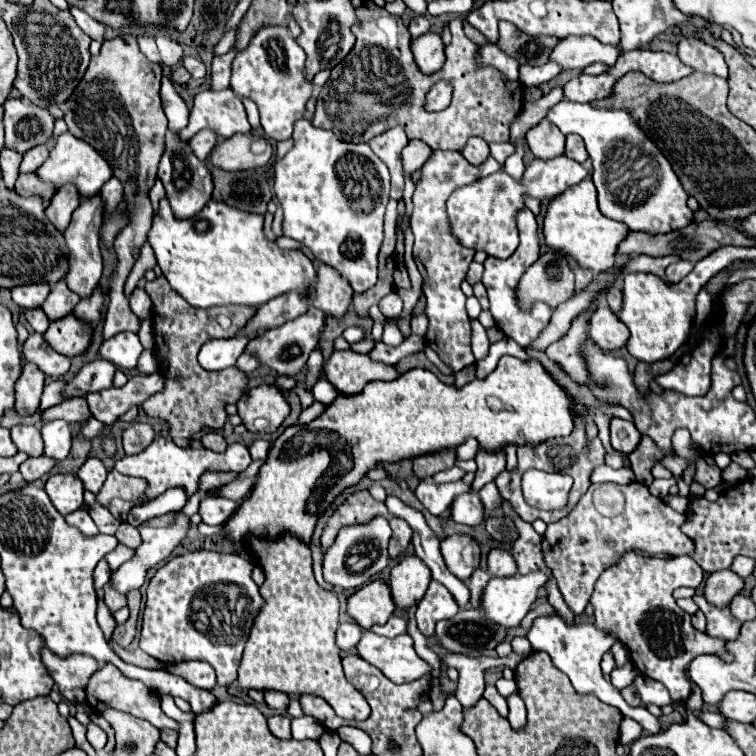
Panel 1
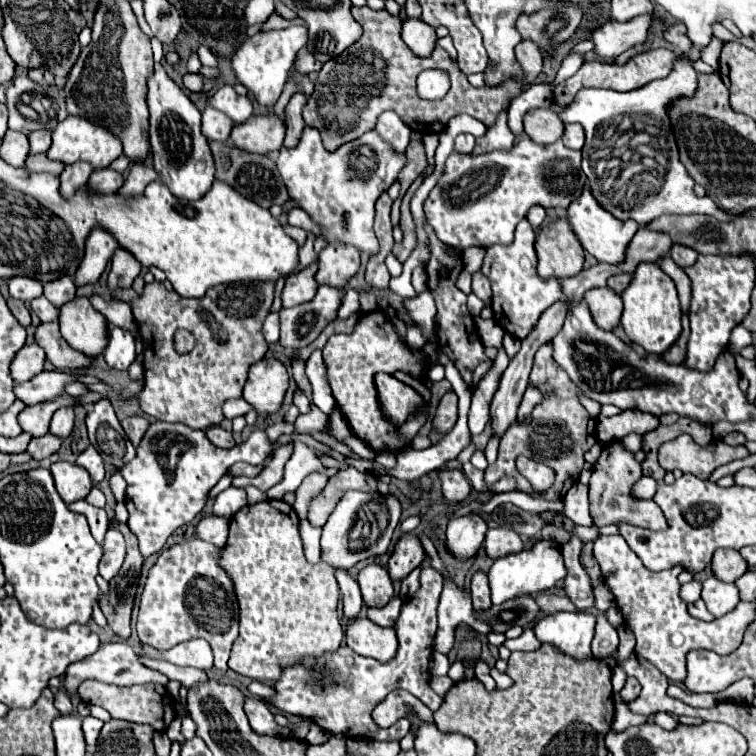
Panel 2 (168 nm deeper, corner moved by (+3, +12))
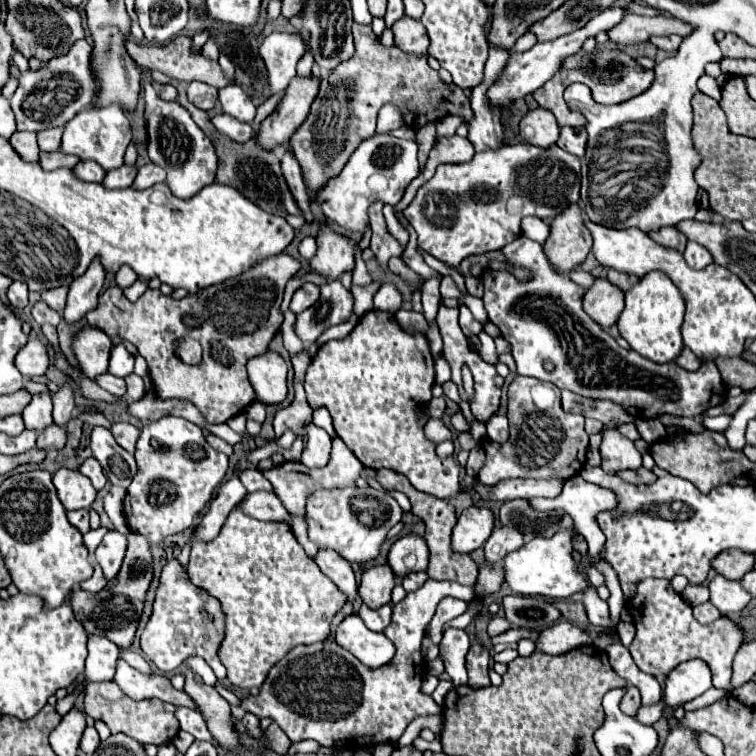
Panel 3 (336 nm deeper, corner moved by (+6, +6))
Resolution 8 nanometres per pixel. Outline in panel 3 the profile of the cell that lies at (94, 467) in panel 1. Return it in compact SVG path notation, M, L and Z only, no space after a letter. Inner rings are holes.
M91 456L91 458L87 458L87 460L81 464L79 472L81 472L81 474L85 474L85 476L91 480L91 484L93 484L93 488L95 488L95 490L101 490L101 488L105 486L105 482L107 482L107 476L105 476L105 472L103 472L101 464L99 464L93 456Z

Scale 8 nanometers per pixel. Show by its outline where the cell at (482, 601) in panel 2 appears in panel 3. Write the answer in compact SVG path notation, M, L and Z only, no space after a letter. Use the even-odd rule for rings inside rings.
M493 616L491 620L489 620L489 628L487 628L487 632L491 634L491 636L497 636L497 634L501 634L501 632L505 632L509 626L507 626L507 620L505 618L501 618L501 616Z

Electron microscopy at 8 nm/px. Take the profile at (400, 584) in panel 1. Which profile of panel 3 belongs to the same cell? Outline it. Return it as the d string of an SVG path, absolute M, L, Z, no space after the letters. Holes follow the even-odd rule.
M415 534L401 536L389 550L387 564L395 576L407 576L409 572L425 572L429 562L429 550L423 538Z

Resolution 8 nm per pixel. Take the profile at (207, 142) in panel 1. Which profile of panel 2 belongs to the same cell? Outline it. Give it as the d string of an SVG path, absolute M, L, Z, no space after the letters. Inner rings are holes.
M206 108L202 114L202 132L208 140L228 140L236 122L232 122L224 112L216 108Z

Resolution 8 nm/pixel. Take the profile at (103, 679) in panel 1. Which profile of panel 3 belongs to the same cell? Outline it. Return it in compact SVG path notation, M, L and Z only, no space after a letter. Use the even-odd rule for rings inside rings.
M93 682L85 688L85 714L89 714L93 720L103 720L109 726L111 734L123 732L141 744L161 746L175 738L175 734L179 732L179 722L173 716L173 710L173 704L155 698L139 702L131 700L115 686L115 682Z

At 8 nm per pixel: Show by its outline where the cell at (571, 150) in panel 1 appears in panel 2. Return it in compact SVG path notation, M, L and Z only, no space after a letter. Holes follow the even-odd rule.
M566 124L562 142L572 150L580 150L584 146L584 128L580 124Z

